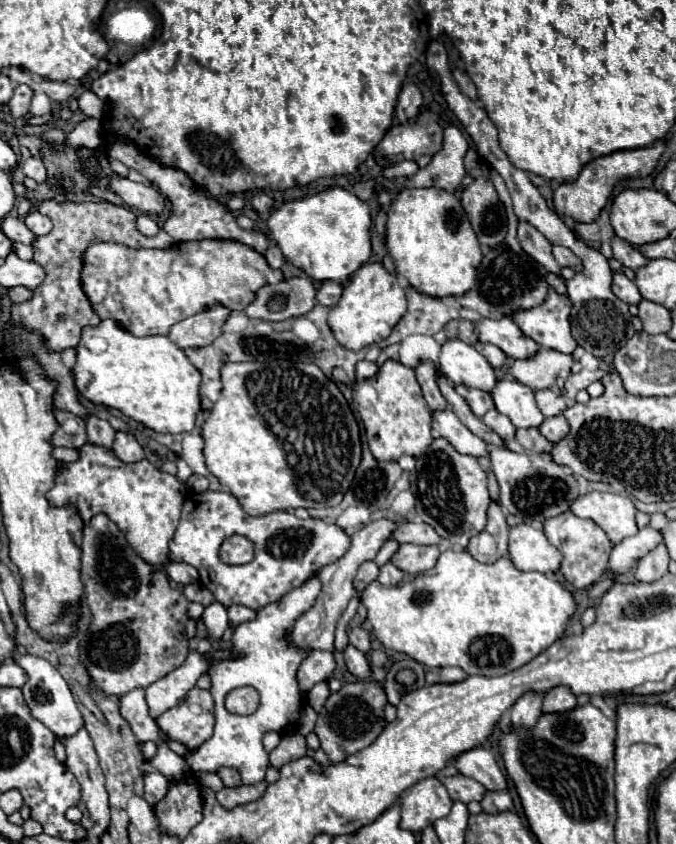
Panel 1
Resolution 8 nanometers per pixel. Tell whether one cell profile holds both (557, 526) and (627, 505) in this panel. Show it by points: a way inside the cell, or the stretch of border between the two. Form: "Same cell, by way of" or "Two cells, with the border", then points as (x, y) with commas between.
Two cells, with the border (570, 510), (577, 517), (595, 521), (605, 531), (609, 541), (614, 544)

